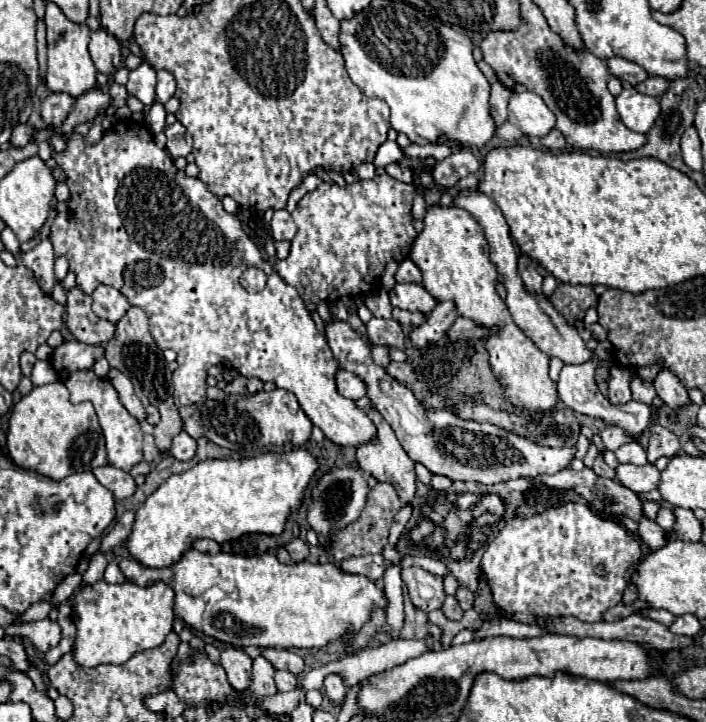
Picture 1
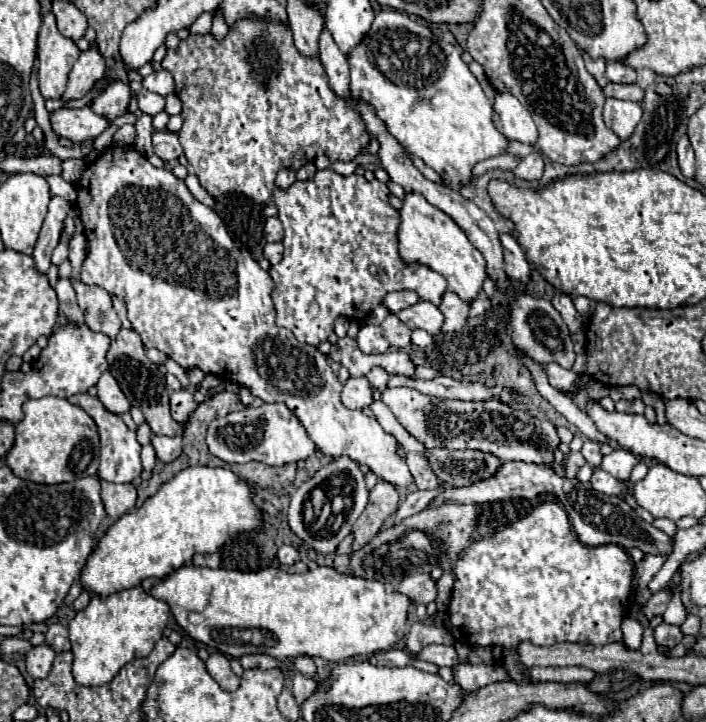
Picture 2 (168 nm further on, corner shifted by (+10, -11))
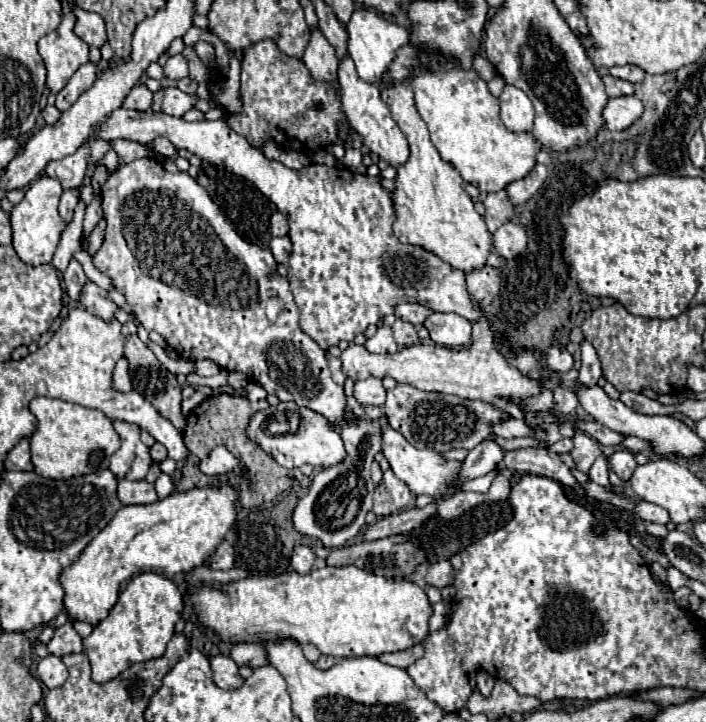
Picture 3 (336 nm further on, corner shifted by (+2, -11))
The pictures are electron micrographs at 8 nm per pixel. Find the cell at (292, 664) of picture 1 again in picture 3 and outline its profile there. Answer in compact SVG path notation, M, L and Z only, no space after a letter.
M236 644L232 646L230 658L242 666L250 666L250 668L260 668L266 666L266 650L260 644Z

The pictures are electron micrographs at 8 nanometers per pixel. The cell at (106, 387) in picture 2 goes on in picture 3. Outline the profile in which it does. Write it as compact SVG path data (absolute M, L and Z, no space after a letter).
M120 358L116 362L114 374L112 374L112 384L114 384L114 388L118 388L118 392L130 392L132 390L132 382L130 382L130 376L128 376L128 360L126 358Z

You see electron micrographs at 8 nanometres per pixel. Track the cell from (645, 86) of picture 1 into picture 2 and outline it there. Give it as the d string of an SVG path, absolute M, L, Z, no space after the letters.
M608 82L602 92L606 96L612 96L612 98L620 98L620 100L632 100L632 102L640 102L642 96L644 96L644 90L636 84L612 84Z

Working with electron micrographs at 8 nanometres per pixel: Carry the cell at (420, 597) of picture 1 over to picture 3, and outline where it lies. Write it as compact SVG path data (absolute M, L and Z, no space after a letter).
M440 560L440 562L436 562L436 564L432 564L428 568L424 580L426 580L428 586L434 586L434 588L442 590L444 586L448 586L448 584L454 582L454 570L452 570L452 566L450 566L448 560Z

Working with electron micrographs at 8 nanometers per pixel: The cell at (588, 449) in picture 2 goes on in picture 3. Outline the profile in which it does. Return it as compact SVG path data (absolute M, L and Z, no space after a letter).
M576 432L576 436L574 436L574 450L570 452L570 456L578 464L578 470L588 472L590 466L594 464L594 460L598 456L602 456L602 450L600 450L600 444L596 440L592 440L586 434L578 434Z

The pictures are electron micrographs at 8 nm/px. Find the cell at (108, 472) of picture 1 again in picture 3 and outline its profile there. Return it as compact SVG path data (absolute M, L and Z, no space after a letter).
M118 480L118 500L128 506L128 504L152 504L158 500L154 486L148 484L146 480Z

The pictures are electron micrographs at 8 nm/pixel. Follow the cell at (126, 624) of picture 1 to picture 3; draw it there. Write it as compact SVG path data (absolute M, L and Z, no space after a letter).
M152 572L136 576L120 594L108 618L98 622L92 634L82 640L86 656L92 664L92 680L96 684L106 684L136 662L160 658L174 634L174 624L180 620L182 608L182 594L172 580Z

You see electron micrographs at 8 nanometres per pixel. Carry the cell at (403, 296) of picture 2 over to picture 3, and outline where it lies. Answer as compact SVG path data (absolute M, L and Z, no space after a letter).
M406 302L406 304L398 304L398 308L396 308L396 316L398 318L402 318L402 320L406 320L406 322L410 322L410 324L414 324L414 326L422 326L422 322L430 316L430 308L426 308L426 306L422 306L422 304L414 304L414 302Z

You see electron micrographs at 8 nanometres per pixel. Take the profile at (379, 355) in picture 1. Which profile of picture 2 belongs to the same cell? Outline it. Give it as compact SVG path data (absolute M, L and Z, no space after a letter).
M372 368L366 378L368 378L370 384L372 384L374 388L378 388L378 390L386 388L386 384L388 384L388 380L390 380L390 376L386 376L386 372L382 372L382 368Z

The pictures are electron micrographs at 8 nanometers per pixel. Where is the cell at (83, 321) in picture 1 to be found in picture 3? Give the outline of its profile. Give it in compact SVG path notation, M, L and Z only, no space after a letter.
M70 260L68 268L66 268L64 274L62 274L62 280L64 280L64 286L66 286L66 294L68 294L74 302L78 302L78 300L80 300L80 290L82 290L82 286L84 286L86 280L88 280L78 260Z

